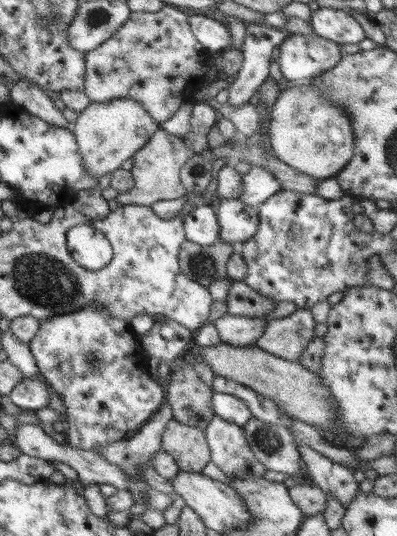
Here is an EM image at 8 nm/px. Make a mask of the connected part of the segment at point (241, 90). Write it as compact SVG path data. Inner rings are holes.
M248 23L247 34L241 52L243 64L232 79L229 90L228 106L233 110L240 105L252 103L256 91L269 77L270 60L276 45L280 45L288 33L265 23Z

